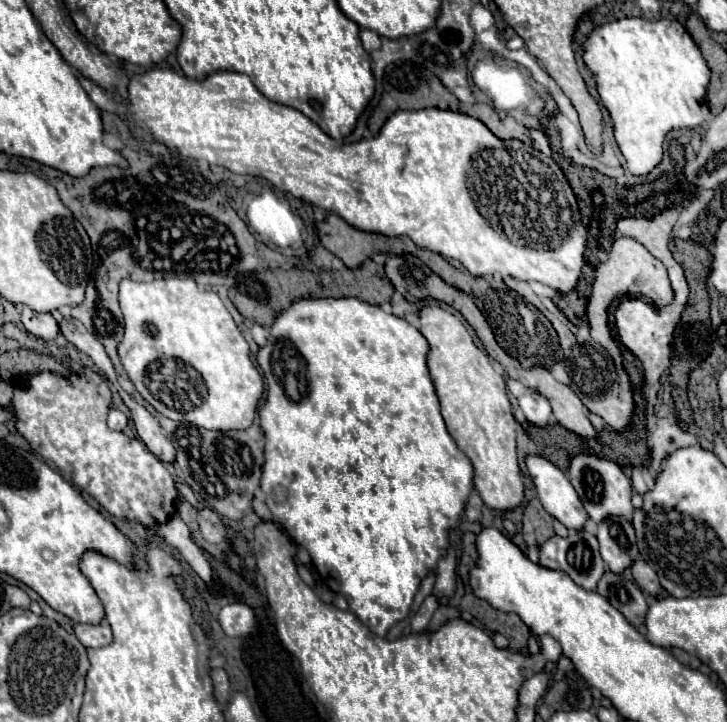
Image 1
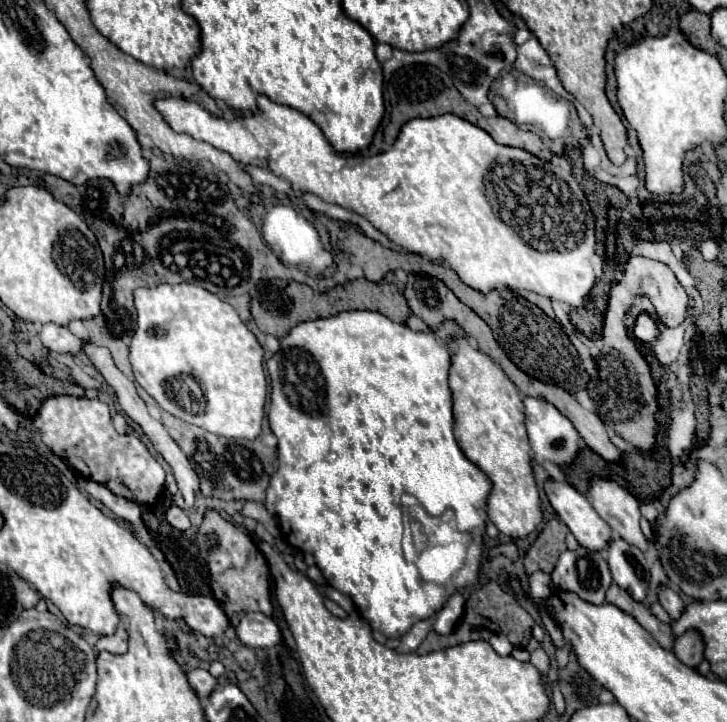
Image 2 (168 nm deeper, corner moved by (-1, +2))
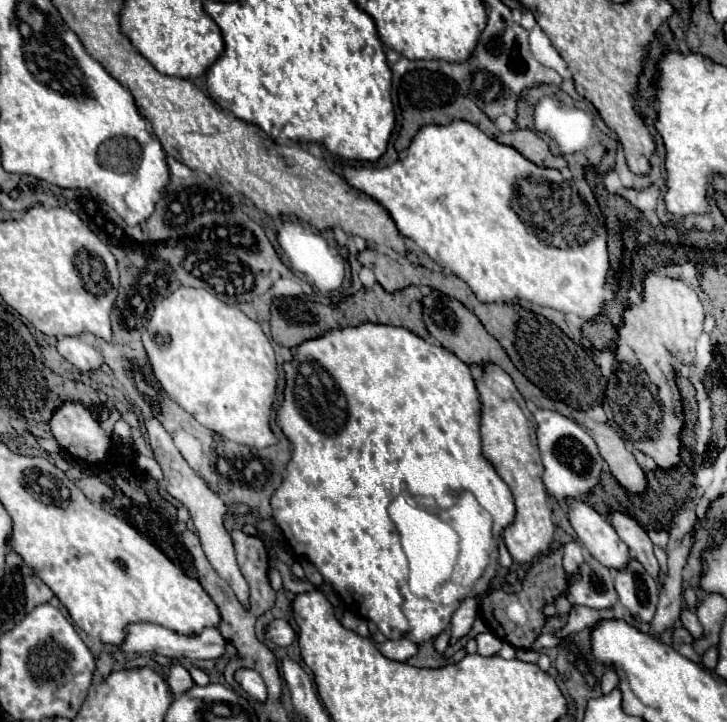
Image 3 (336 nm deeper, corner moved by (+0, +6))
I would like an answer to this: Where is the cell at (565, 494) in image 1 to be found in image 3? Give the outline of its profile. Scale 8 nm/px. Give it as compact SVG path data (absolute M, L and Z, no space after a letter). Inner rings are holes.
M568 497L566 507L572 529L594 559L608 569L622 569L628 565L628 547L594 507L574 497Z

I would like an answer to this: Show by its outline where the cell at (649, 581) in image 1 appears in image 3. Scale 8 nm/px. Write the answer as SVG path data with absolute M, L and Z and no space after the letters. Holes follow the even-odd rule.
M682 609L682 613L680 613L680 621L682 621L682 625L694 635L694 637L700 637L702 635L702 627L700 627L700 623L698 623L698 619L696 619L696 613L692 611L692 609Z

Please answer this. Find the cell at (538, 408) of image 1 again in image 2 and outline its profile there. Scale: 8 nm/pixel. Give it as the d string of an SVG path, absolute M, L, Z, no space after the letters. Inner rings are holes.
M525 397L525 419L527 419L527 433L529 433L529 443L533 449L533 459L543 465L543 463L553 463L557 467L569 467L575 463L579 451L585 447L581 435L573 427L573 423L561 415L551 403L535 397Z

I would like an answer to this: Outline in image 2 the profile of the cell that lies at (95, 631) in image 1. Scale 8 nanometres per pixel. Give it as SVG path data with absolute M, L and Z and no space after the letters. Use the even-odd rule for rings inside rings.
M119 625L113 635L109 635L109 637L99 637L97 649L99 649L99 651L109 651L109 653L113 653L113 655L123 655L123 653L127 653L127 639L129 639L129 637L127 637L125 627Z

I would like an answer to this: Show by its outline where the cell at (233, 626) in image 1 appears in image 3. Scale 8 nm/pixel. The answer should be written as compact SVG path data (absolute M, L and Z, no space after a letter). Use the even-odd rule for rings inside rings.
M274 619L272 623L268 623L264 635L266 635L268 641L272 641L272 643L278 645L278 647L290 645L290 643L294 641L294 637L296 637L294 629L292 629L284 619Z

